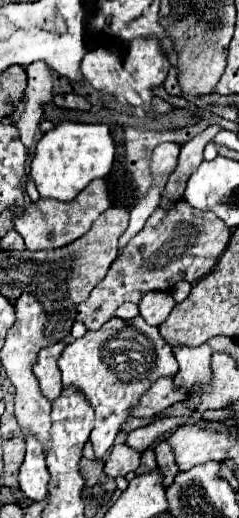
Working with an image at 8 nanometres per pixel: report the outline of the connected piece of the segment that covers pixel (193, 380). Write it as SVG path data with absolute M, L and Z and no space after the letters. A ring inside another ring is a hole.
M207 344L197 348L175 348L175 358L179 362L179 372L173 382L177 388L185 388L189 394L181 400L183 406L195 410L201 402L201 396L213 382L211 370L211 348Z

